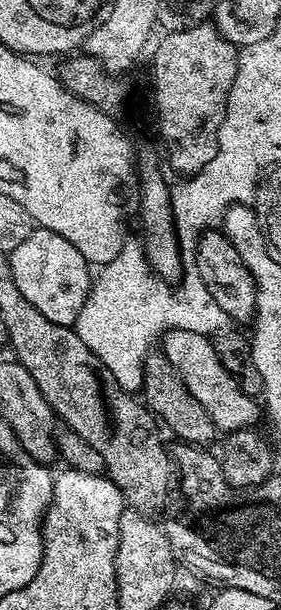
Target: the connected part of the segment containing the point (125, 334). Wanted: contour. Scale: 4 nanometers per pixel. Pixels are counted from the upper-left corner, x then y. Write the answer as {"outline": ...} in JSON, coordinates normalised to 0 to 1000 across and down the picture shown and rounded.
{"outline":[[[473,393],[445,395],[438,407],[423,407],[423,420],[342,444],[338,461],[320,467],[317,484],[295,498],[295,511],[281,511],[267,539],[281,557],[295,557],[295,564],[310,564],[310,570],[324,570],[324,577],[338,577],[352,590],[367,590],[395,616],[409,616],[441,639],[502,639],[516,616],[516,587],[537,579],[541,567],[530,566],[541,564],[544,552],[552,561],[591,541],[701,541],[715,548],[744,548],[819,539],[822,523],[808,511],[794,511],[794,505],[779,505],[779,498],[765,498],[765,490],[751,487],[751,479],[737,479],[737,466],[722,466],[701,441],[673,439],[648,448],[637,457],[644,470],[633,475],[612,475],[598,467],[612,469],[584,454],[544,448],[537,431],[516,421],[512,402]]]}

